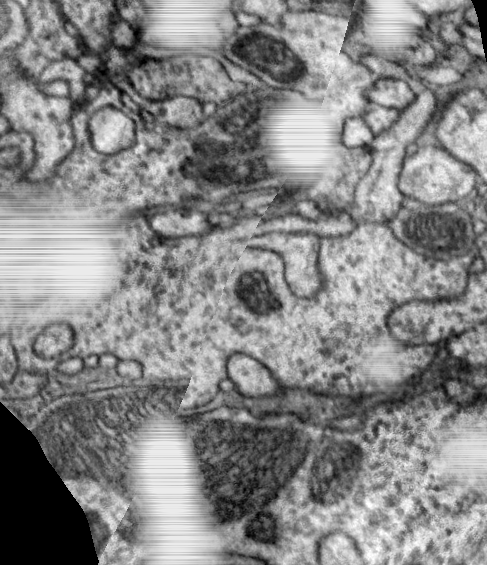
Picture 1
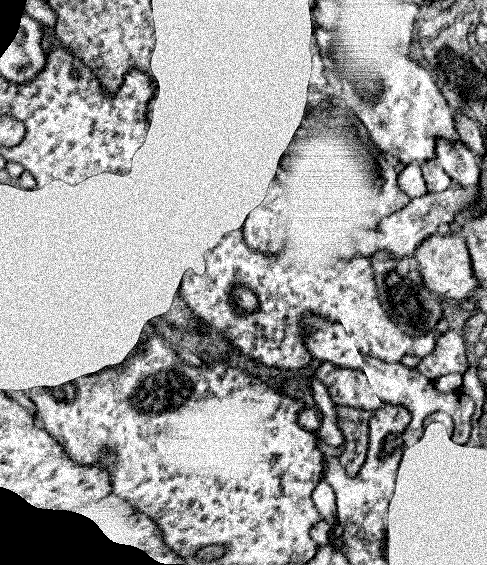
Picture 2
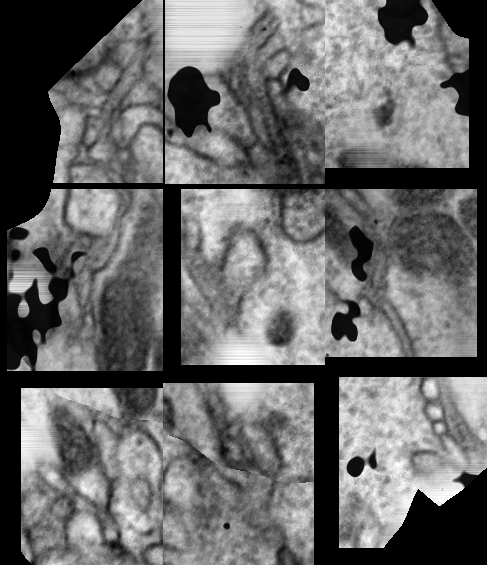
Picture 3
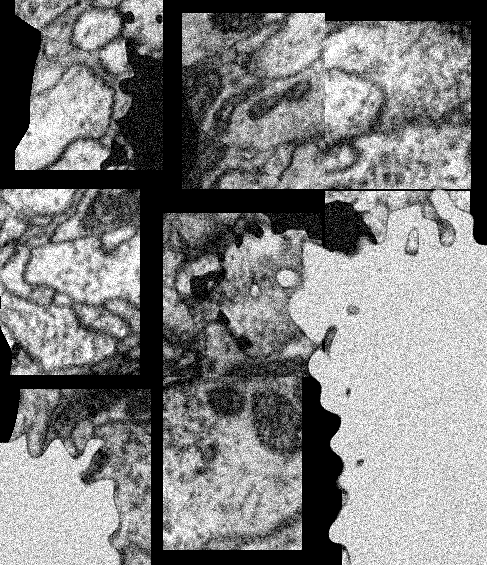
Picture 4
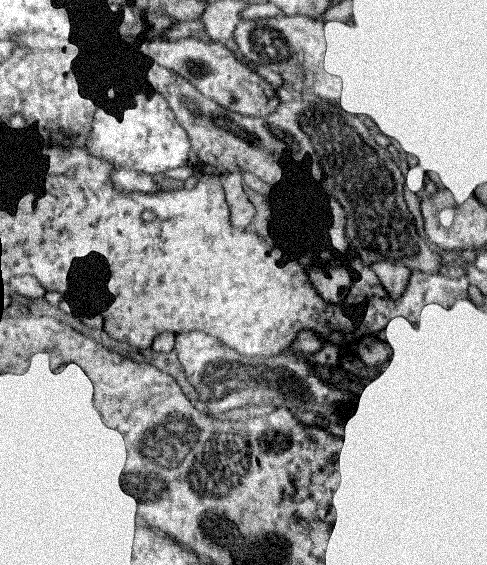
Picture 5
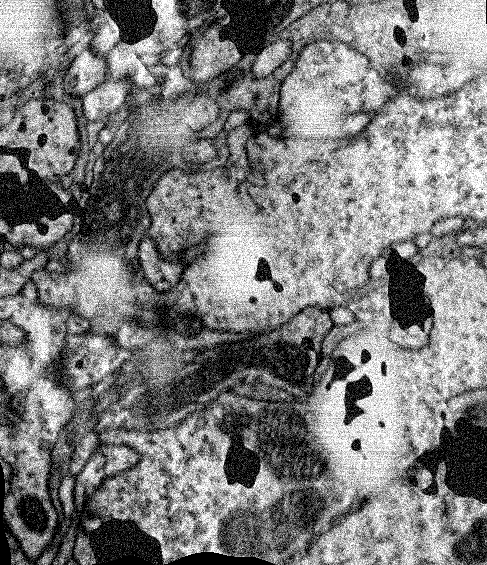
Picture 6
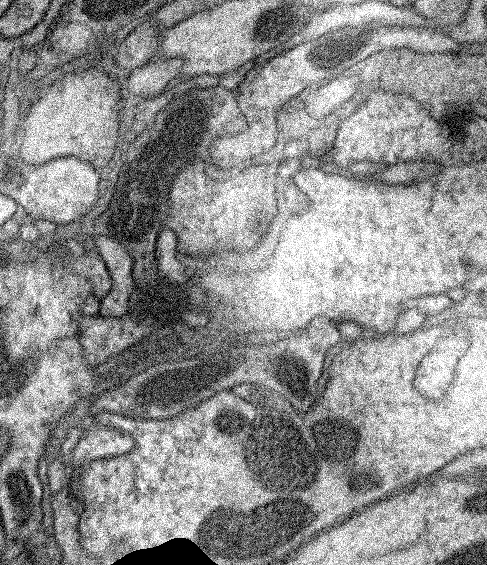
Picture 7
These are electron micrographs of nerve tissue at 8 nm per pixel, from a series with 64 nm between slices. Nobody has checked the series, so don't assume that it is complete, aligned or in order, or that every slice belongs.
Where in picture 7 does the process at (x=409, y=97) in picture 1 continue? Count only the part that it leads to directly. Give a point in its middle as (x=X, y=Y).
(x=144, y=44)

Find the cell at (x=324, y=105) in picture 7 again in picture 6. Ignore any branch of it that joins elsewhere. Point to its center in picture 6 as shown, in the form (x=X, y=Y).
(x=273, y=55)

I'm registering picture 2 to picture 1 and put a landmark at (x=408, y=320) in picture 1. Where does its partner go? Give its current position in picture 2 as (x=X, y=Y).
(x=313, y=325)

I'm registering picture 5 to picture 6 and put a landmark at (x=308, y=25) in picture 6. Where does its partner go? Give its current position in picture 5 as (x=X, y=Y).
(x=154, y=75)

